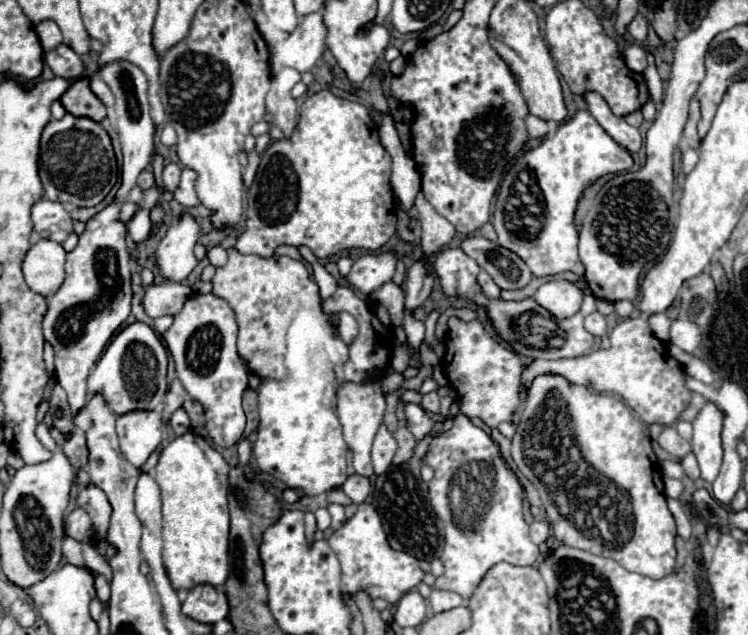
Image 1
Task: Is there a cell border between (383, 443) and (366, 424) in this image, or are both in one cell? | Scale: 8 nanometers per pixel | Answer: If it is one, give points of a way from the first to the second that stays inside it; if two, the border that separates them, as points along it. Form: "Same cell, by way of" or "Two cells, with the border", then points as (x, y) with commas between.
Two cells, with the border (374, 476), (373, 464), (371, 461), (371, 449), (373, 446), (374, 438), (378, 433), (378, 428), (383, 423)

